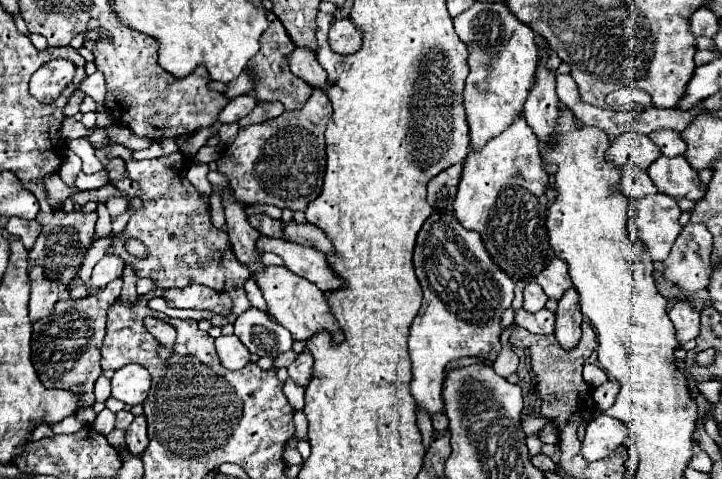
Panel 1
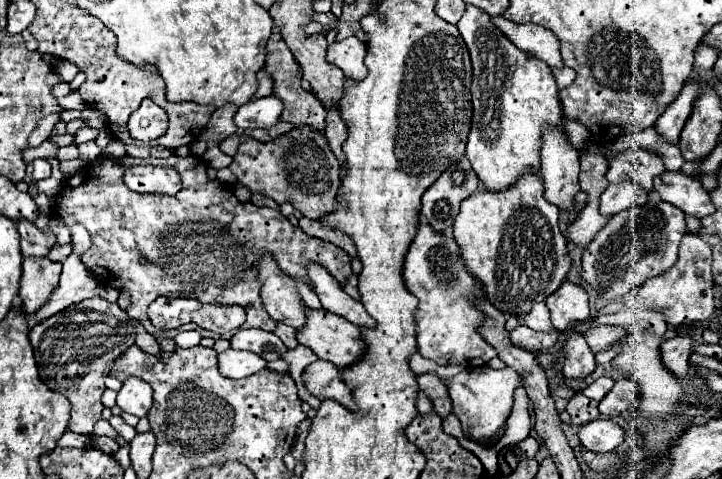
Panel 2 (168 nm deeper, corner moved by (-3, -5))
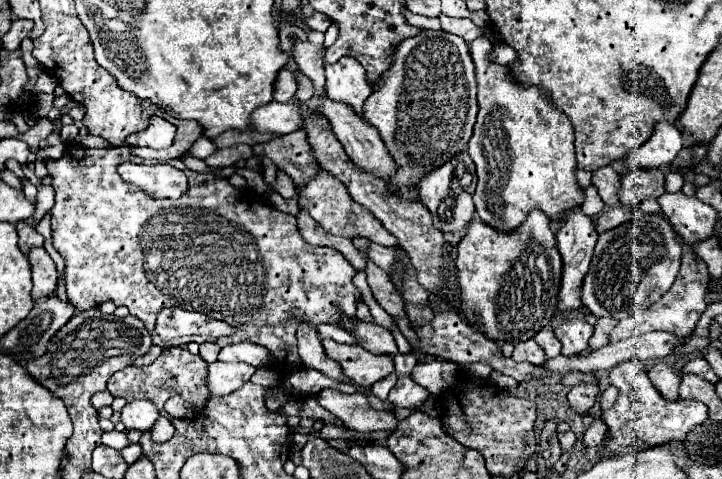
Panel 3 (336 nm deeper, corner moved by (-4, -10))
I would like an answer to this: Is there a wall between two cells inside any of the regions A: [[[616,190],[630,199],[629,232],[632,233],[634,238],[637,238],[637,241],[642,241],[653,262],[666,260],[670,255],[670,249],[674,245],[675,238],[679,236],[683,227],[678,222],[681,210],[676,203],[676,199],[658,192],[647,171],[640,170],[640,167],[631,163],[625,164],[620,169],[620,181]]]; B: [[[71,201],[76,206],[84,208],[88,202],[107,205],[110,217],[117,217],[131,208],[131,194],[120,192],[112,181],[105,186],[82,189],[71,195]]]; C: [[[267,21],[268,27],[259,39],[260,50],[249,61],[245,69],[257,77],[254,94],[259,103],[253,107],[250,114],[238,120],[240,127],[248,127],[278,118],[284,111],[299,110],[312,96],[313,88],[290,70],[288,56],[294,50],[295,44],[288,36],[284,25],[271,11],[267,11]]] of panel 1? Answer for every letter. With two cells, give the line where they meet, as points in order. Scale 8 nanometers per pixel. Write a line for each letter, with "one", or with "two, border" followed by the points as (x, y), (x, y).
A: two, border (657, 192), (643, 197), (630, 199)
B: two, border (107, 204), (111, 198), (120, 196), (126, 202), (127, 208)
C: two, border (259, 101), (278, 101), (285, 110)

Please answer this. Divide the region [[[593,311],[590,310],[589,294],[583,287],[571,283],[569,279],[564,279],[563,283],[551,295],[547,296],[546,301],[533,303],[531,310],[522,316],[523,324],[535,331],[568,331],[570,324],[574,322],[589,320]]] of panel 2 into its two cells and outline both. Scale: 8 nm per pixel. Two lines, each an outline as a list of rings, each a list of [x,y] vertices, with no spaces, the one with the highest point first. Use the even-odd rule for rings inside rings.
[[[567,278],[555,292],[547,296],[546,305],[551,324],[555,330],[562,332],[568,331],[574,322],[589,320],[594,313],[590,310],[588,292]]]
[[[546,301],[533,303],[531,310],[522,316],[523,324],[535,331],[554,331],[555,327],[550,321],[550,312],[548,311]]]

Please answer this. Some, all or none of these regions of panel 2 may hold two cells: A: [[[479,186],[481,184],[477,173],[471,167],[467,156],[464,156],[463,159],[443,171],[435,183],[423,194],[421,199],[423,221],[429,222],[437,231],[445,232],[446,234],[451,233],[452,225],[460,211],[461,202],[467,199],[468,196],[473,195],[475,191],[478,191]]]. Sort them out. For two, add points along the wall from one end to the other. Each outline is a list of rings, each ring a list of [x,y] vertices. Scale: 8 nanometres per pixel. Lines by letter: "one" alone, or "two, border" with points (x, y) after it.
A: one

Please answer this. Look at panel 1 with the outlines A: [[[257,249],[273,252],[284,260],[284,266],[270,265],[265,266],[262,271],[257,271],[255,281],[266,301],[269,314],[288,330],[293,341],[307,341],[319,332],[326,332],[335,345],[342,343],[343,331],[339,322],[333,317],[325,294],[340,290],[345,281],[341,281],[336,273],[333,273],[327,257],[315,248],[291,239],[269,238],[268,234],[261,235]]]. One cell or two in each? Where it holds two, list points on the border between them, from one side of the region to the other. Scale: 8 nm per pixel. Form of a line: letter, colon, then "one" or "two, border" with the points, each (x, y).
A: two, border (285, 264), (297, 275), (311, 281), (324, 295)

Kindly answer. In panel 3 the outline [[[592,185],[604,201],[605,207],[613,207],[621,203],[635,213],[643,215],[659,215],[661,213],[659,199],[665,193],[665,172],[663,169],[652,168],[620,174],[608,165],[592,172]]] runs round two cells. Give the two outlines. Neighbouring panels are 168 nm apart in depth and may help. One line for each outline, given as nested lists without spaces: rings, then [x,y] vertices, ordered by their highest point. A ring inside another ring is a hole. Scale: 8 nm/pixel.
[[[610,165],[592,172],[592,185],[604,201],[605,207],[617,206],[620,203],[621,175]]]
[[[663,169],[628,171],[621,175],[619,200],[624,207],[643,215],[659,215],[660,196],[665,193]]]

